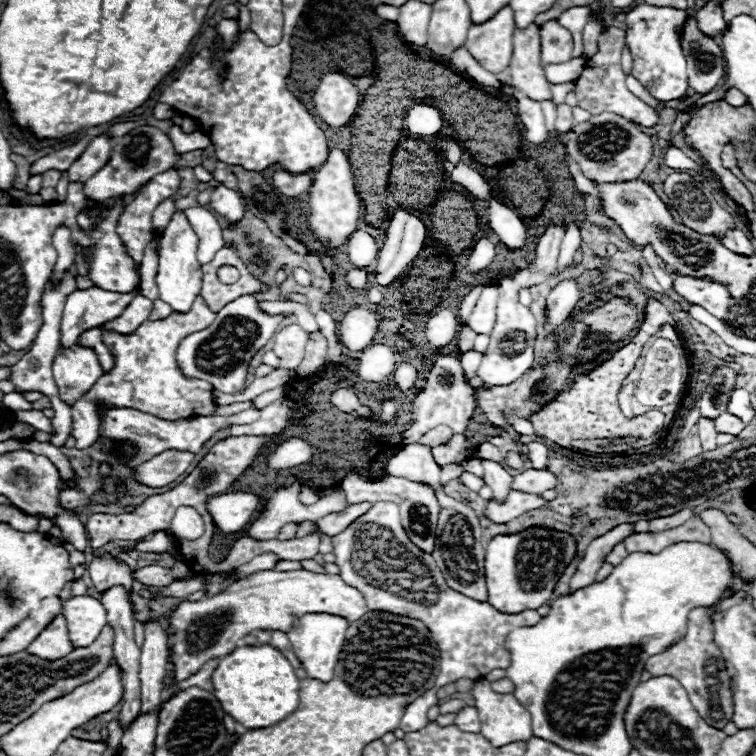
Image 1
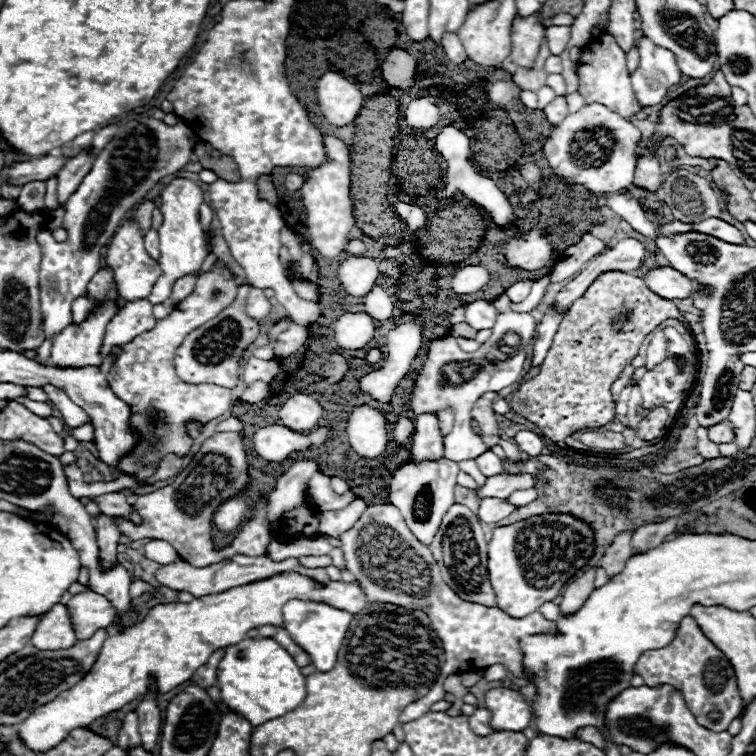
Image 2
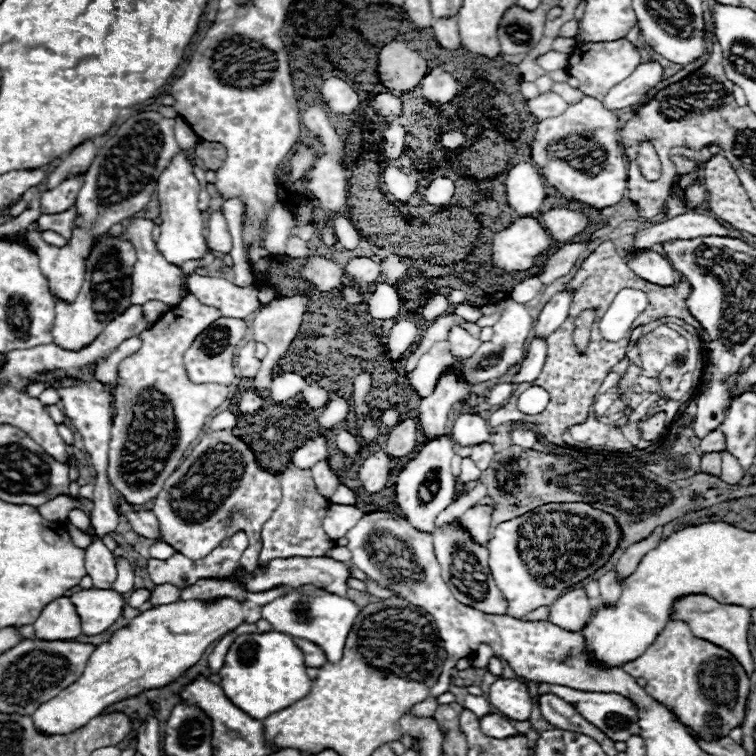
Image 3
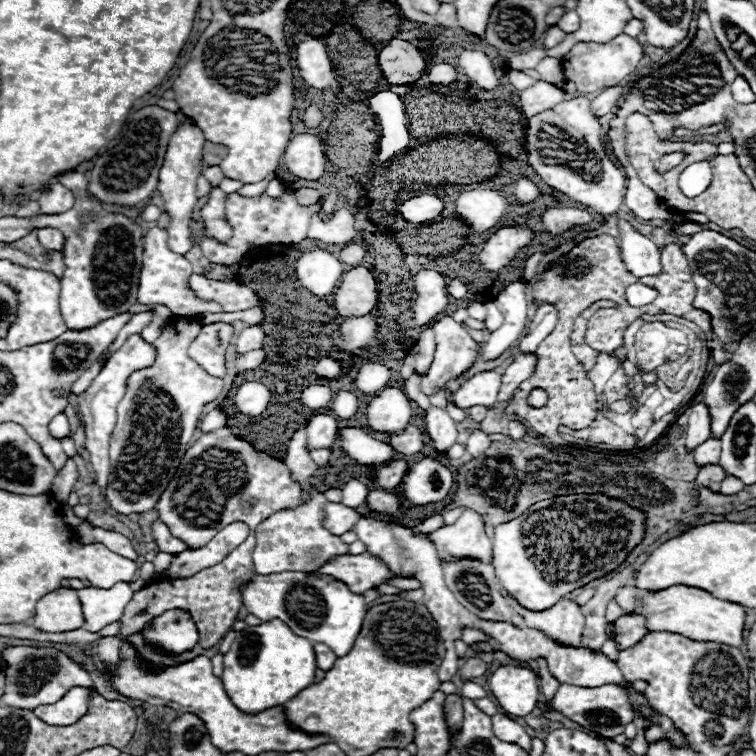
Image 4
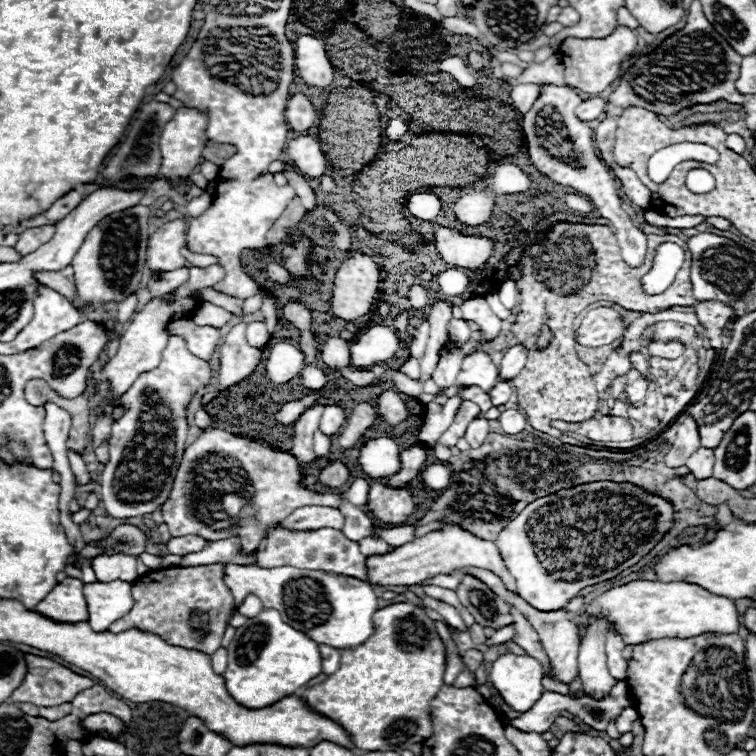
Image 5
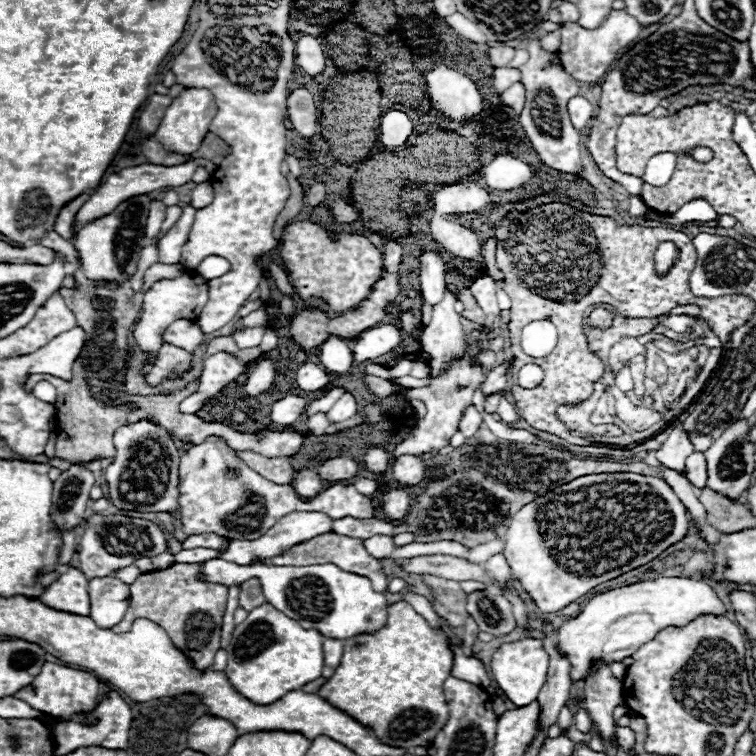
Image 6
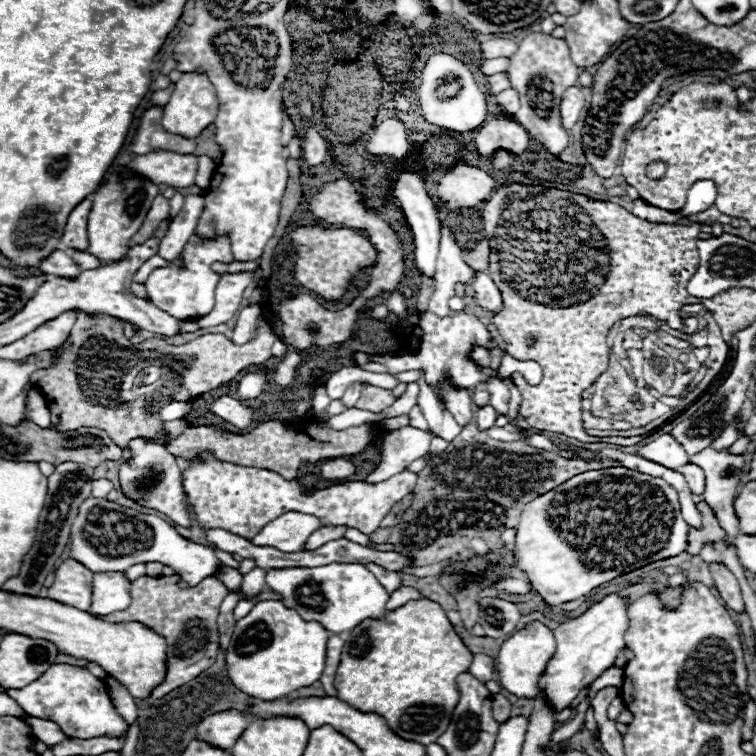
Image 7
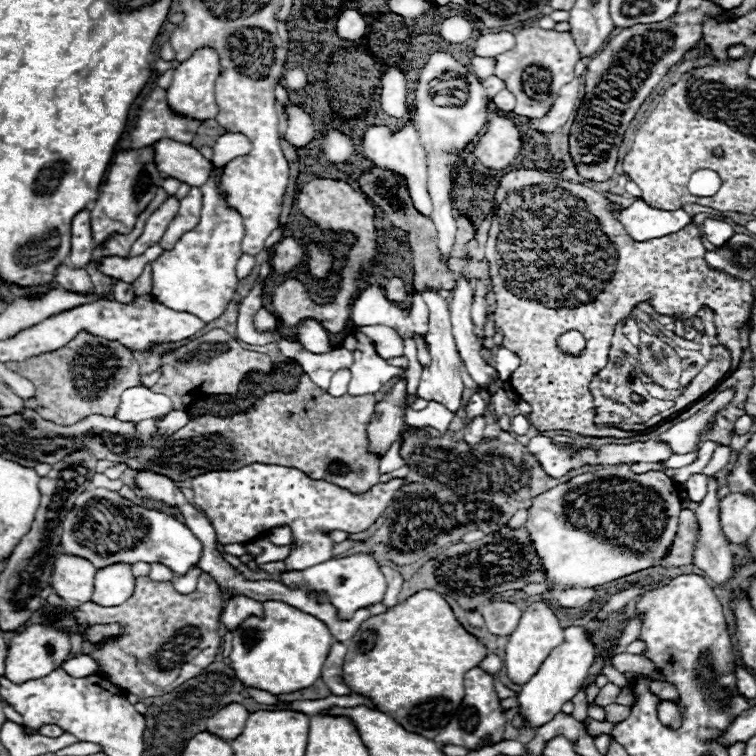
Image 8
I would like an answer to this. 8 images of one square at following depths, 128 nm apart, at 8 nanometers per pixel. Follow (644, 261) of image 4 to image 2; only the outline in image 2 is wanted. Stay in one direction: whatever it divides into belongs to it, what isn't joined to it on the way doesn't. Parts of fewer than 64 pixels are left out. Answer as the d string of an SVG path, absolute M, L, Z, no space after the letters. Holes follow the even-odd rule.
M670 266L648 268L642 274L642 280L646 282L646 286L650 286L650 290L654 290L662 298L670 298L670 300L692 296L696 290L694 282L690 282L688 278L684 278L680 272L676 272Z

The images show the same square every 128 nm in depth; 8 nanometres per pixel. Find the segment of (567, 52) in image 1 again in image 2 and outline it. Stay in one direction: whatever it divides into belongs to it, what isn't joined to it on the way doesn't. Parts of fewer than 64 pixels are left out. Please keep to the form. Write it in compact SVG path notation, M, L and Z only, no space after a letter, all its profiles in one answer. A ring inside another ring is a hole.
M548 26L546 40L552 54L562 54L568 48L570 40L570 26Z

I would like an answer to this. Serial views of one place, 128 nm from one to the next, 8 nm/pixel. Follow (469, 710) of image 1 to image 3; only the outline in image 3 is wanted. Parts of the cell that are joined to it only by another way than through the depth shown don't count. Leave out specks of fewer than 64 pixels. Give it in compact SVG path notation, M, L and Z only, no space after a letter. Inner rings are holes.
M488 714L484 718L480 718L480 726L482 732L486 732L490 738L508 738L508 736L518 736L520 732L510 724L510 720L506 720L504 716L498 714Z

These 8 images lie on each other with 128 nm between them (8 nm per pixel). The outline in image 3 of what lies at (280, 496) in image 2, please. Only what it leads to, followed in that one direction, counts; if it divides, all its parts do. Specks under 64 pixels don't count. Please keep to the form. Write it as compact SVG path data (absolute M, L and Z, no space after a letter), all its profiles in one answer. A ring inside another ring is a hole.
M318 434L312 438L312 442L300 446L294 456L291 458L291 463L301 469L311 469L318 461L326 459L328 456L328 446L326 446L326 436Z

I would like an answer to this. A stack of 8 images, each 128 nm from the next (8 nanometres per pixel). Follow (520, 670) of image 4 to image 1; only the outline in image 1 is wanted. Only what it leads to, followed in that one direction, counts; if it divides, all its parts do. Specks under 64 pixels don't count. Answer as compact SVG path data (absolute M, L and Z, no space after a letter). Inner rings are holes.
M476 680L474 688L472 688L474 700L476 700L476 708L480 714L480 722L482 722L482 736L488 738L494 746L504 746L510 742L518 742L518 740L530 740L532 734L532 720L530 720L530 712L514 698L514 694L498 694L490 688L488 680Z

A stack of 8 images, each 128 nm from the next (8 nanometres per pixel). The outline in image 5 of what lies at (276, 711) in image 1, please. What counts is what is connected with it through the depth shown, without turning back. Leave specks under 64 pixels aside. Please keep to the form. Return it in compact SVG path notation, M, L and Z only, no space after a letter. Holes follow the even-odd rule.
M262 610L258 616L248 618L244 626L236 628L234 640L226 650L228 668L222 676L230 696L246 708L266 708L284 696L294 694L300 686L322 672L318 642L288 626L278 610Z

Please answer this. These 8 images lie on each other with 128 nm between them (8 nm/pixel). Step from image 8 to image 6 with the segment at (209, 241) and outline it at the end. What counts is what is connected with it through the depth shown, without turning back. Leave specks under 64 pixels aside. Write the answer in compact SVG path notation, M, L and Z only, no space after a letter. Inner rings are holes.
M186 270L182 276L178 278L166 278L156 282L150 290L146 290L144 294L144 306L142 306L142 314L140 314L140 322L136 324L136 342L138 346L154 356L160 346L162 346L162 338L160 332L174 320L196 320L202 312L202 308L208 302L208 280L202 278L196 270Z

